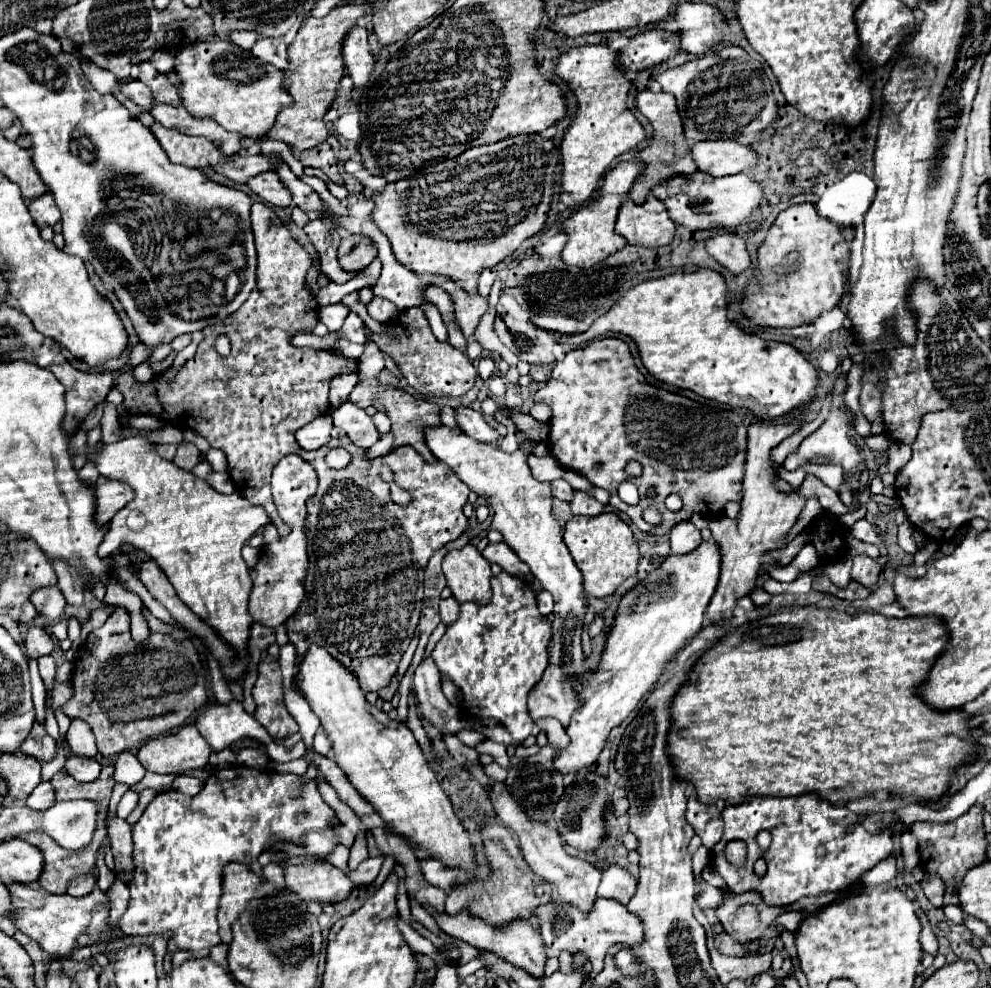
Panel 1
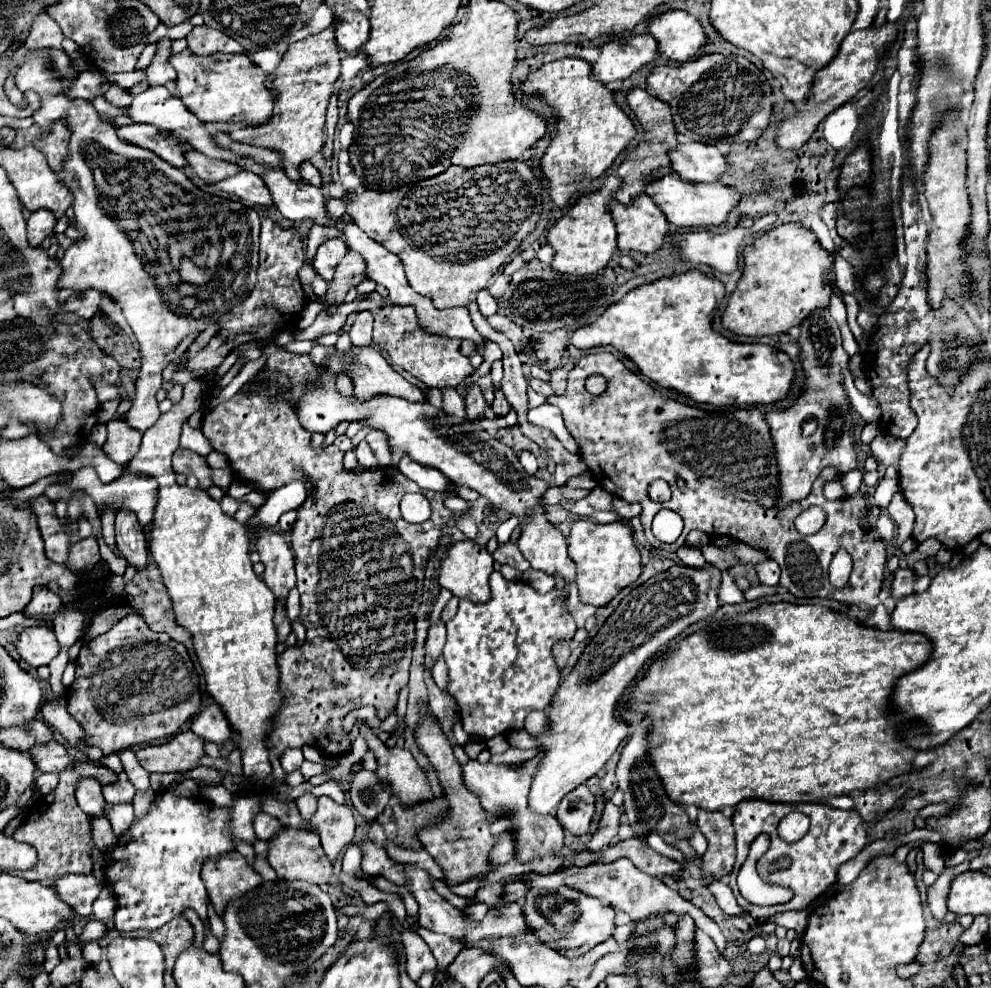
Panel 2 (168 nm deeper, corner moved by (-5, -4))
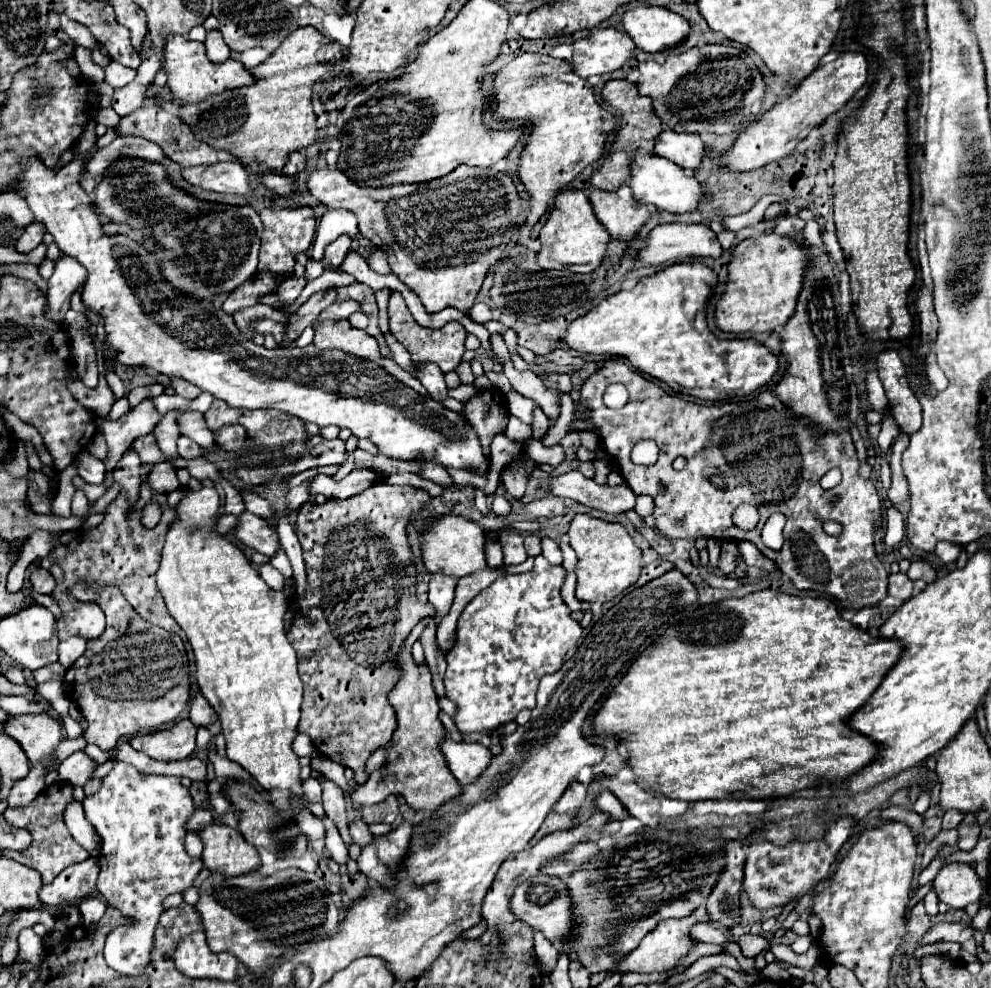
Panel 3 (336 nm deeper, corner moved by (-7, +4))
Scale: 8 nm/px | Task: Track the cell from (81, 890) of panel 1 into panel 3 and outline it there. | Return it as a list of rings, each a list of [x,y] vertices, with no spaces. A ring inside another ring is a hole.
[[[94,857],[66,867],[52,883],[40,889],[40,901],[56,907],[66,903],[80,903],[84,897],[92,897],[98,879],[98,861]]]

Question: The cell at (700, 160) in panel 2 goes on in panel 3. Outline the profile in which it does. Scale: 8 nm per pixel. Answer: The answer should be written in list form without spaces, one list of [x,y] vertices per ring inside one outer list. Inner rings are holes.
[[[664,127],[664,131],[658,137],[654,153],[674,161],[676,165],[680,165],[684,169],[698,169],[702,165],[704,153],[706,153],[706,145],[700,139],[700,135],[676,133],[676,131],[670,131],[670,129],[666,131],[666,129],[668,127]]]

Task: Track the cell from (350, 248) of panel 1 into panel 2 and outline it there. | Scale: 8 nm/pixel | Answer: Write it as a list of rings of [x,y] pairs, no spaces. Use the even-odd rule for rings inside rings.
[[[348,251],[346,257],[338,263],[334,279],[328,283],[328,289],[322,297],[318,297],[318,303],[322,303],[324,307],[328,305],[340,305],[346,297],[346,293],[356,287],[362,279],[366,279],[366,271],[364,271],[364,259],[360,259],[360,255],[356,255],[354,251]]]

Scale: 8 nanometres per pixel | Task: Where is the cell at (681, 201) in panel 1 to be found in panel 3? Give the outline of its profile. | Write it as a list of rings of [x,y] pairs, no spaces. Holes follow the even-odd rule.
[[[638,151],[632,157],[630,165],[632,165],[630,187],[634,191],[634,199],[640,201],[640,203],[656,205],[658,211],[668,211],[668,213],[676,213],[676,215],[692,213],[692,211],[696,211],[696,207],[706,197],[702,183],[698,183],[698,179],[692,173],[688,173],[686,169],[678,167],[676,163],[672,163],[672,161],[664,159],[664,157]]]

